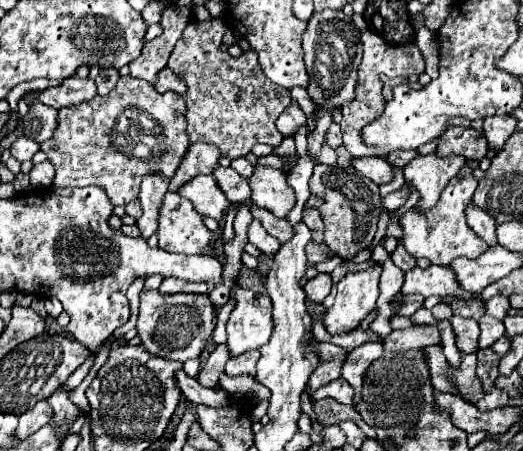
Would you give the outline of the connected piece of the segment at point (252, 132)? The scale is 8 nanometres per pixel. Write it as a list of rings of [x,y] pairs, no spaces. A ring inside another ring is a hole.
[[[192,20],[186,28],[182,38],[176,42],[172,56],[168,60],[168,68],[176,70],[176,76],[180,76],[188,92],[184,94],[186,100],[186,118],[188,118],[188,136],[190,142],[212,142],[220,148],[222,154],[230,158],[240,158],[246,156],[254,144],[268,144],[272,148],[280,146],[284,136],[276,130],[276,118],[290,106],[290,90],[272,84],[264,72],[260,70],[260,62],[256,58],[256,52],[244,52],[240,58],[232,58],[226,50],[220,50],[222,44],[222,34],[226,32],[226,24],[218,20]]]

